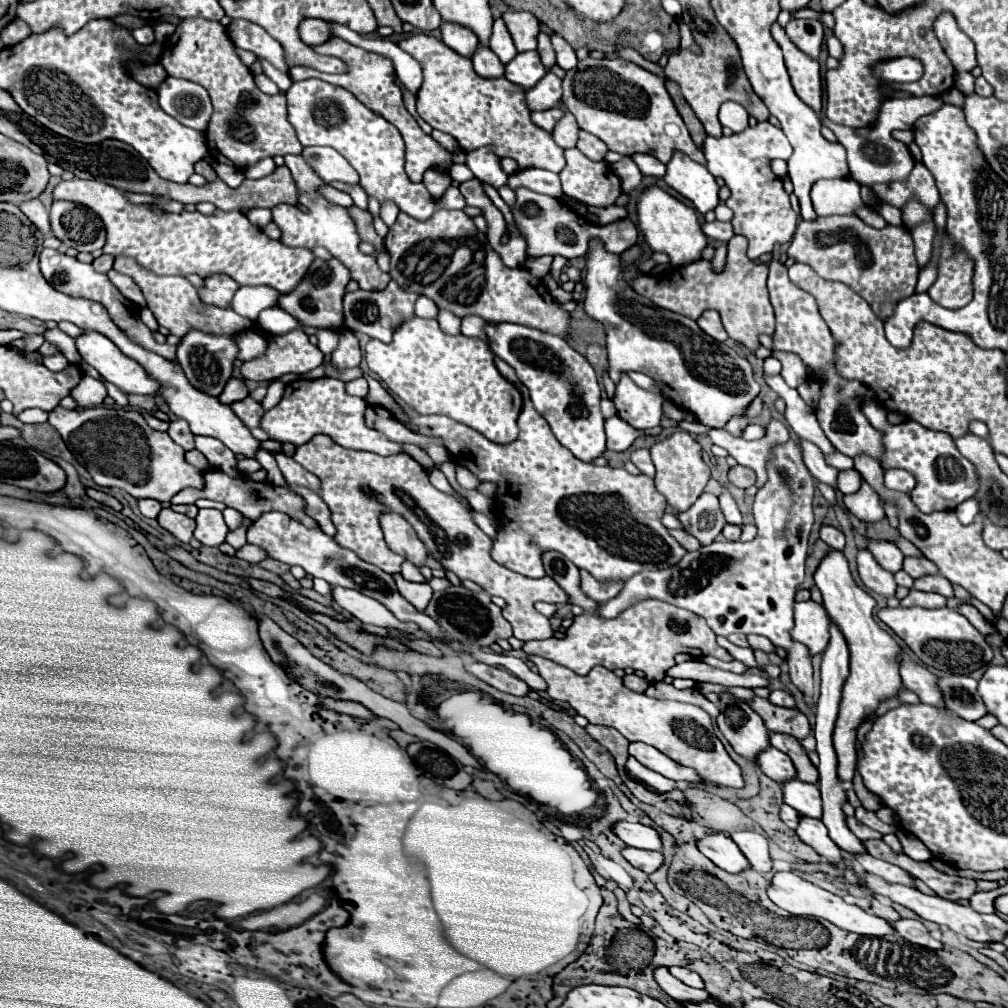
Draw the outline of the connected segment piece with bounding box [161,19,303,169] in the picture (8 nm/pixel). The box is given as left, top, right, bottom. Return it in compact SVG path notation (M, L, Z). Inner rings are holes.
M183 19L175 33L165 41L161 63L169 75L195 81L209 91L215 109L207 129L209 153L213 159L243 169L265 157L301 153L303 147L297 141L295 129L285 119L285 95L277 93L269 97L257 89L249 67L245 67L237 57L221 23Z

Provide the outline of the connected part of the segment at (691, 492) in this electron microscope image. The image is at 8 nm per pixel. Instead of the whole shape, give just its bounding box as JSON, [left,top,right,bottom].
[651,431,711,513]

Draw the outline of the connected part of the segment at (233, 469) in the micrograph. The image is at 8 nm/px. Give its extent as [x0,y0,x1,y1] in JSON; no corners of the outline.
[195,436,239,477]

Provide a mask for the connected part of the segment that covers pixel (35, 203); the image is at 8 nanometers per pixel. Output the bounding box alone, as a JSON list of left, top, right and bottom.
[19,199,51,233]

